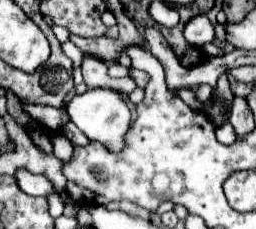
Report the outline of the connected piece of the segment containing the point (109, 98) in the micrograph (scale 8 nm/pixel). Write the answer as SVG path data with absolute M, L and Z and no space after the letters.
M87 90L81 96L73 96L73 100L67 104L67 114L71 118L71 122L91 140L97 140L101 144L105 144L109 150L117 150L121 148L121 140L125 136L125 132L129 130L131 124L131 112L125 104L125 100L121 98L119 92L113 90Z

